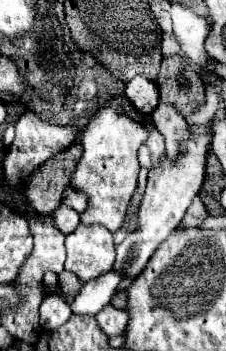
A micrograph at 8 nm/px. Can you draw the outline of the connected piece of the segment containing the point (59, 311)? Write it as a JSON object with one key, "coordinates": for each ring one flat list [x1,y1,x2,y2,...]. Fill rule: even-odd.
{"coordinates":[[49,295,41,301,39,313,41,313,43,331,53,331,53,329,61,327,71,317,71,307,63,297]]}

